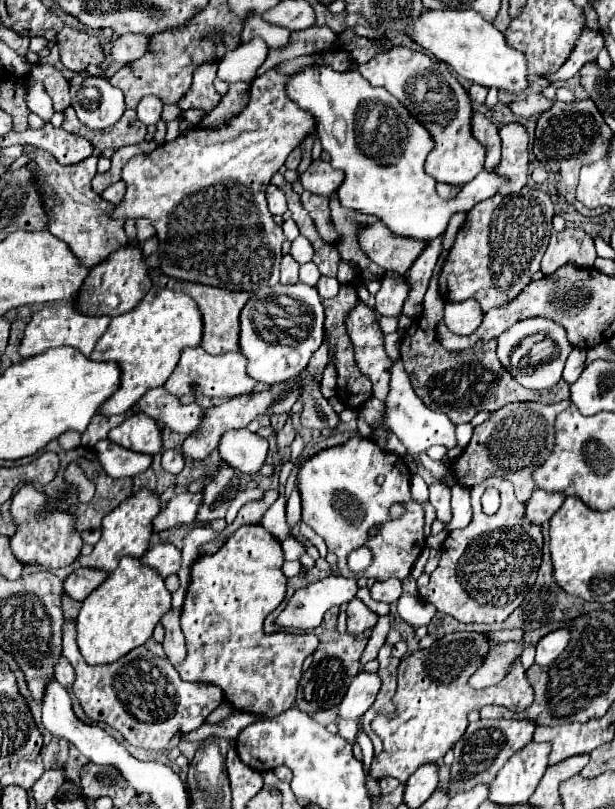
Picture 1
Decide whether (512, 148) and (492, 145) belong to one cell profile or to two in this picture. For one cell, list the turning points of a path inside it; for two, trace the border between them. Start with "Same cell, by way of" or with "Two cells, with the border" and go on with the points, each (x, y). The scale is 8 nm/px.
Two cells, with the border (494, 174), (494, 169), (497, 167), (498, 161), (500, 161), (502, 154), (502, 144), (498, 131), (499, 128)

